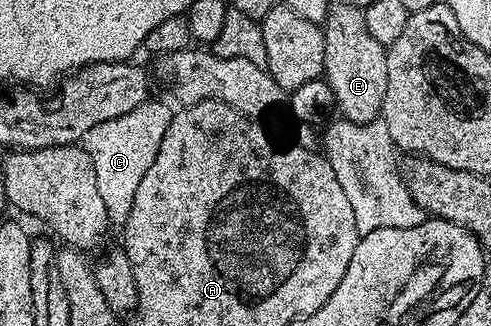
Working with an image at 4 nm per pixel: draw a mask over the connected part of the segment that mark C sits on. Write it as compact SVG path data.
M149 100L124 116L114 116L112 120L106 120L104 124L98 124L86 132L82 145L92 155L98 192L102 196L102 204L106 204L108 220L113 227L122 228L126 224L130 207L134 204L134 192L138 192L138 183L142 181L142 176L146 176L146 168L154 164L154 156L158 156L158 147L162 144L162 136L166 136L166 128L170 128L173 113L173 107L168 107L166 103Z

